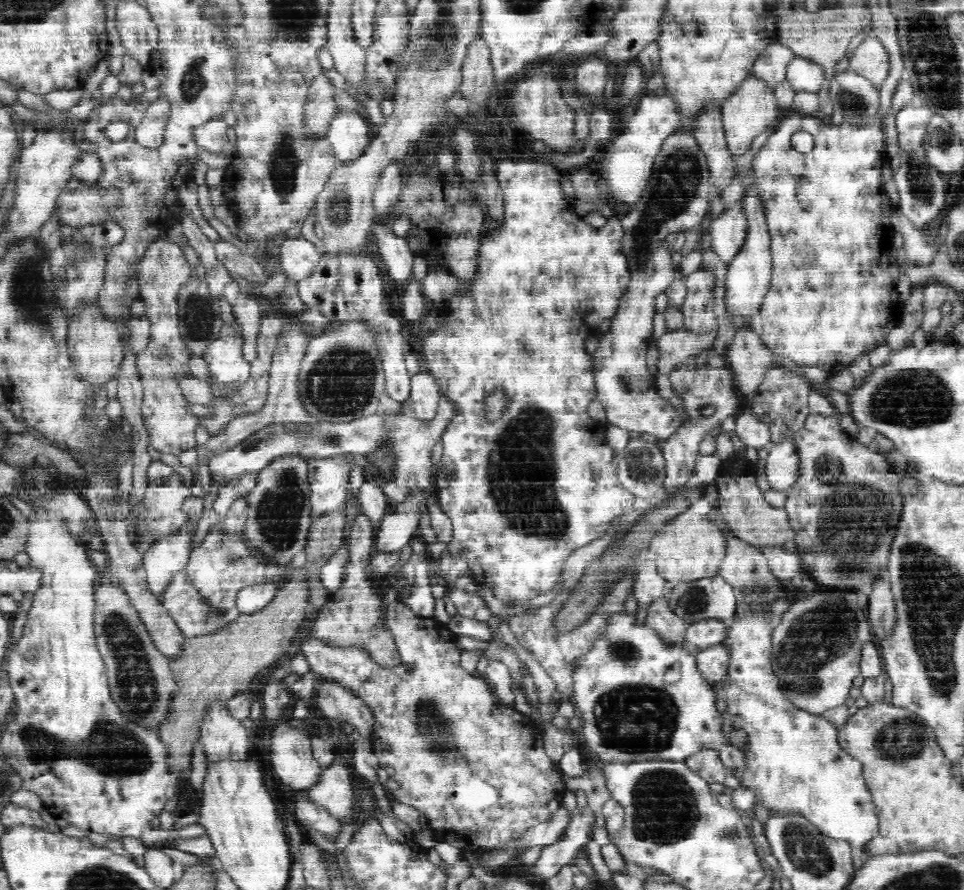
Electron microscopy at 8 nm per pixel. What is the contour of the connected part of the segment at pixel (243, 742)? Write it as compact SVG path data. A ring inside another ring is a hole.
M214 703L208 711L198 743L208 759L208 764L222 761L244 761L248 752L245 725L226 711L226 704Z

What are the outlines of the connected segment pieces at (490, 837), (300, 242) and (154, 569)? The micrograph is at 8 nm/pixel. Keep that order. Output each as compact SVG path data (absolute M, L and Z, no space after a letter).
M386 600L386 620L388 629L393 635L398 654L396 666L382 666L367 650L358 648L332 648L323 644L320 640L299 640L294 650L300 650L302 656L308 661L309 670L317 675L327 676L327 678L337 680L346 688L351 688L356 696L364 699L364 702L372 709L375 716L374 732L370 738L371 749L375 751L380 763L381 769L386 772L392 781L399 784L399 789L395 792L389 792L394 799L404 804L409 804L417 808L427 817L427 821L433 830L440 832L448 832L448 838L440 838L439 841L445 840L452 842L454 846L459 846L467 856L474 854L479 856L479 851L488 846L496 846L498 842L504 842L508 838L516 838L520 832L524 832L526 828L534 827L538 823L550 820L562 808L562 798L567 791L566 783L564 782L564 772L560 770L558 763L554 762L543 745L544 728L540 721L532 716L520 713L516 709L502 707L502 710L494 710L494 703L497 701L493 694L492 688L484 679L477 675L470 674L460 667L460 651L456 648L457 635L450 632L447 624L438 622L434 616L423 617L416 614L405 602L396 600Z
M302 236L286 238L280 247L281 266L287 278L294 281L311 275L322 255L316 244Z
M185 527L176 536L152 542L143 554L148 586L159 598L166 584L170 582L170 576L185 569L188 556L192 552L190 544L193 538Z

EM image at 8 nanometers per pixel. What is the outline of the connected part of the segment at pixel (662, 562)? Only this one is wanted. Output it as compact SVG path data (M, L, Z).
M686 508L659 531L648 544L654 553L658 575L672 582L684 582L720 574L722 560L728 548L726 535L706 516Z

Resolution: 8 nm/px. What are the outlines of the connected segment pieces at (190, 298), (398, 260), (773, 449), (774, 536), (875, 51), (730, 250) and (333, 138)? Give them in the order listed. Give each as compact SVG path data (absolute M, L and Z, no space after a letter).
M190 278L179 298L179 331L193 355L201 356L216 340L225 323L220 319L220 305L211 299L209 286L198 278Z
M373 224L381 260L386 263L390 278L405 282L413 277L414 258L407 245L407 238L397 236L392 230Z
M782 443L780 445L771 445L769 455L766 458L766 480L770 489L781 494L790 492L794 487L798 476L800 476L798 453L794 451L791 443Z
M751 474L741 476L720 475L717 478L717 486L722 497L720 511L726 519L728 527L732 529L734 536L751 546L760 548L762 546L783 546L786 540L794 536L792 528L788 526L788 516L784 509L770 507L763 498L763 493L756 485L756 479Z
M874 36L866 38L849 60L849 68L864 76L876 89L884 85L889 72L889 57Z
M734 204L710 222L709 249L716 252L718 258L728 266L744 247L748 231L747 214Z
M337 111L327 130L327 142L337 165L358 161L371 144L370 128L356 112Z

